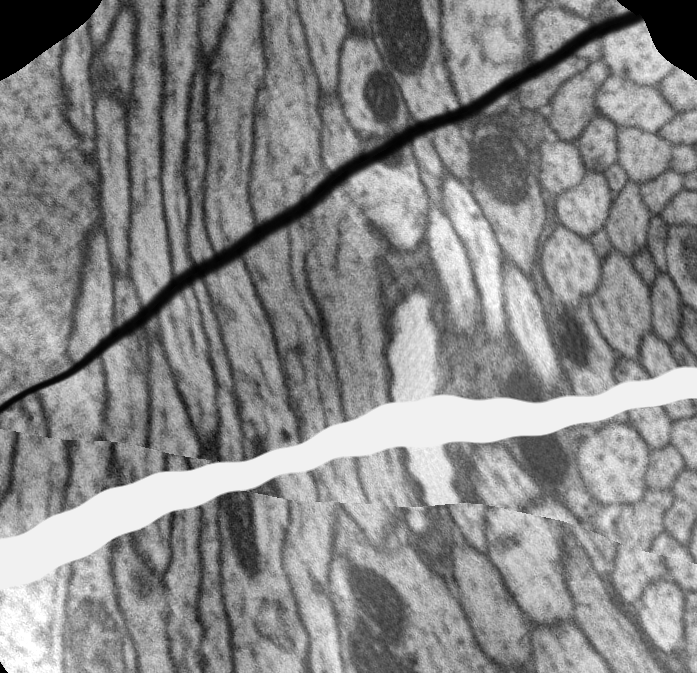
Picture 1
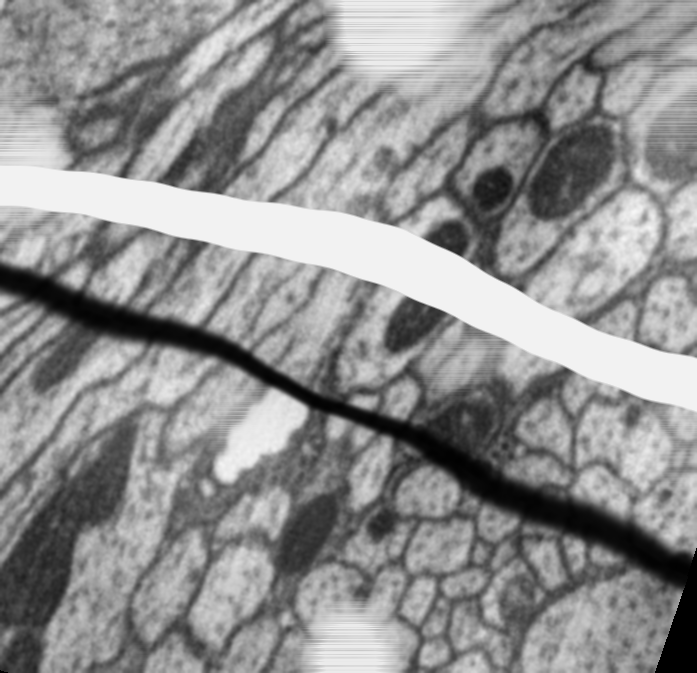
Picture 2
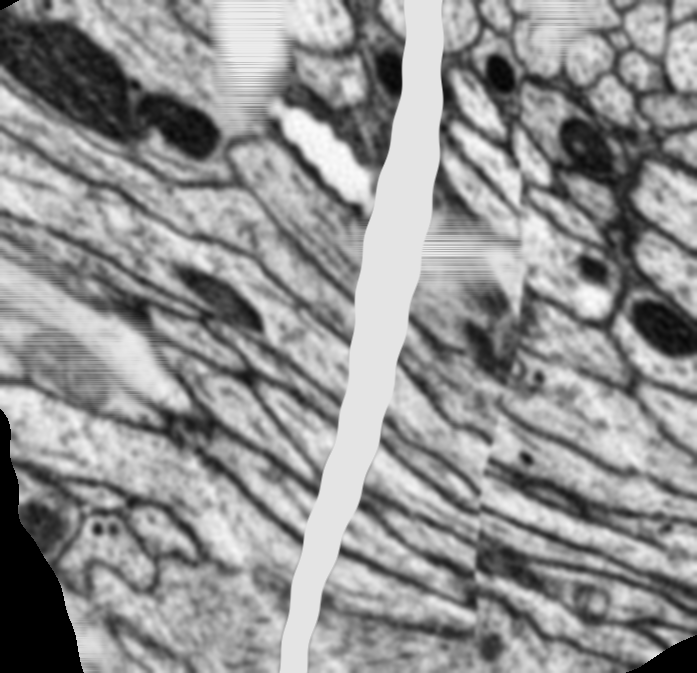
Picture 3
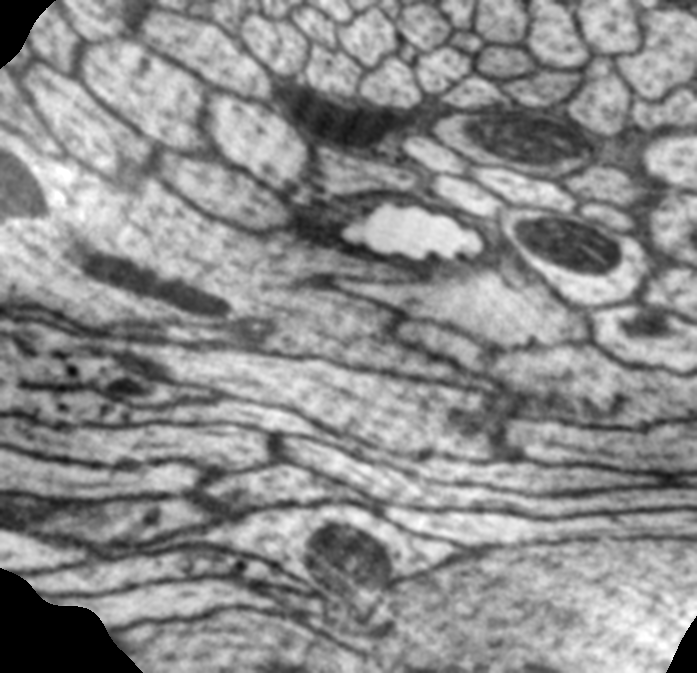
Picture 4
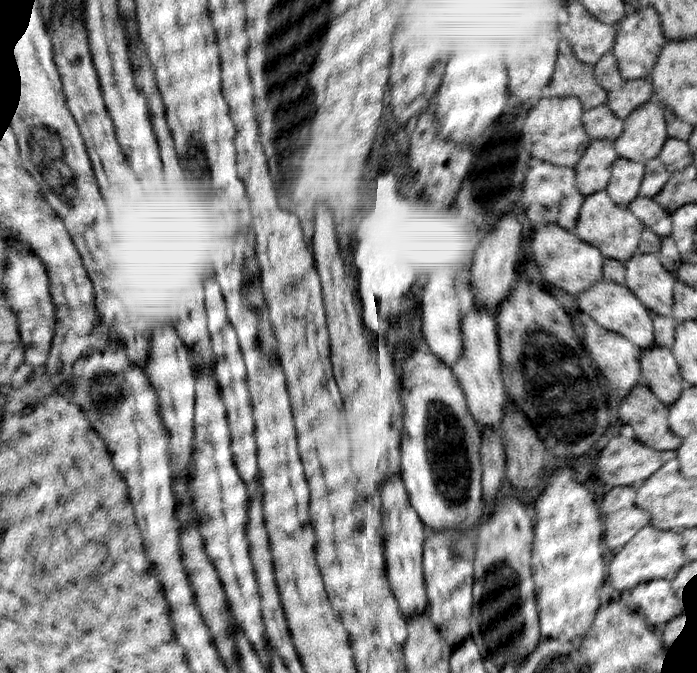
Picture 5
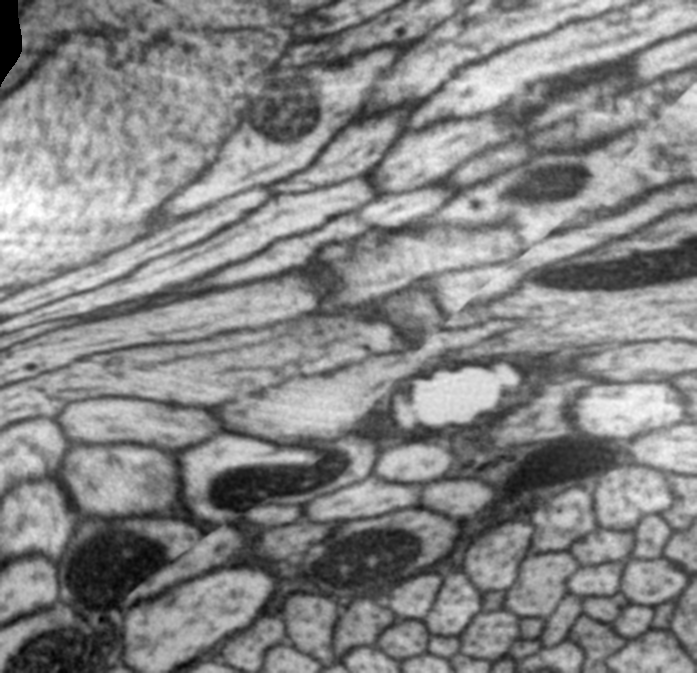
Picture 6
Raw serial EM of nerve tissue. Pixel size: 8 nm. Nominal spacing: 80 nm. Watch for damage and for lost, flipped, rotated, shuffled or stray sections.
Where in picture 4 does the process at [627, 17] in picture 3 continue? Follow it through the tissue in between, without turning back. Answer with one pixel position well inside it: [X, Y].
[500, 20]

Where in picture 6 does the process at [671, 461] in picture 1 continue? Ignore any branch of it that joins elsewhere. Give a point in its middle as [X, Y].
[653, 532]

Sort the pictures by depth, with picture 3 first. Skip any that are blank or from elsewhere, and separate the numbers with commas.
3, 1, 2, 5, 6, 4

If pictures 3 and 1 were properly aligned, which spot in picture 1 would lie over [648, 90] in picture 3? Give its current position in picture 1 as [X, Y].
[589, 132]

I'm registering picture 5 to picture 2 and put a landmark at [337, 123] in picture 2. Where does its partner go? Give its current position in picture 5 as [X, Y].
[307, 528]

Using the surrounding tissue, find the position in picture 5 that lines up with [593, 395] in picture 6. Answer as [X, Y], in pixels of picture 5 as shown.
[435, 135]

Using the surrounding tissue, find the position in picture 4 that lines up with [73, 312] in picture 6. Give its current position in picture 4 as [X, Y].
[620, 489]

